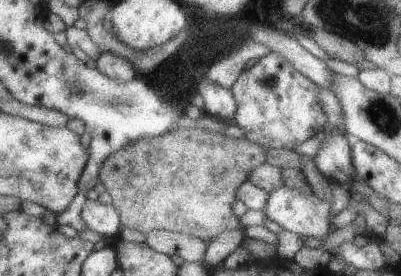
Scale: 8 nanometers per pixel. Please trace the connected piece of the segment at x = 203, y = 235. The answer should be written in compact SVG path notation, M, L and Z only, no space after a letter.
M175 128L166 134L128 143L111 154L102 163L100 181L113 197L114 206L120 211L123 228L131 228L144 234L153 230L169 230L208 243L225 231L243 231L239 217L233 213L233 202L238 200L237 188L250 179L255 169L267 163L282 168L304 169L304 157L295 150L267 150L245 137L234 139L201 128Z

